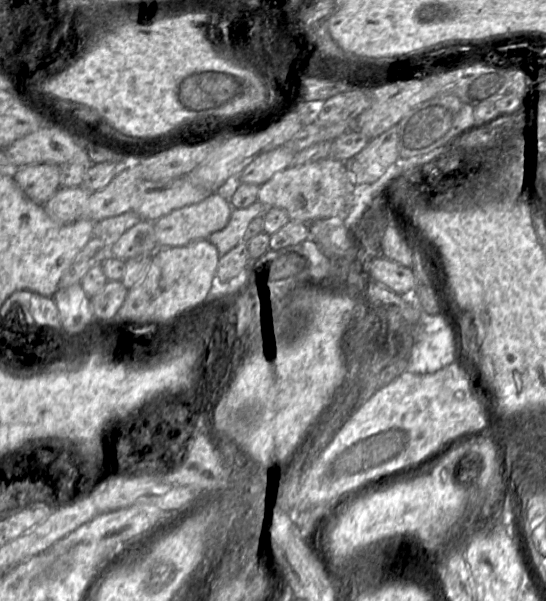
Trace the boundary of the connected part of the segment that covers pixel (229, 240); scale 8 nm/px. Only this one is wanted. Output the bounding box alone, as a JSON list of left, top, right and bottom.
[207,200,272,257]

